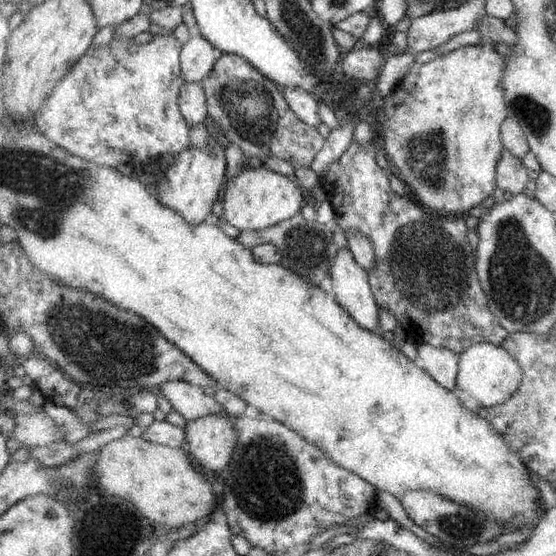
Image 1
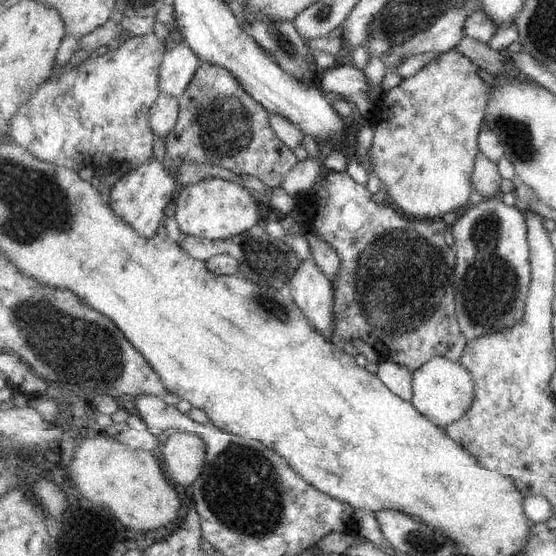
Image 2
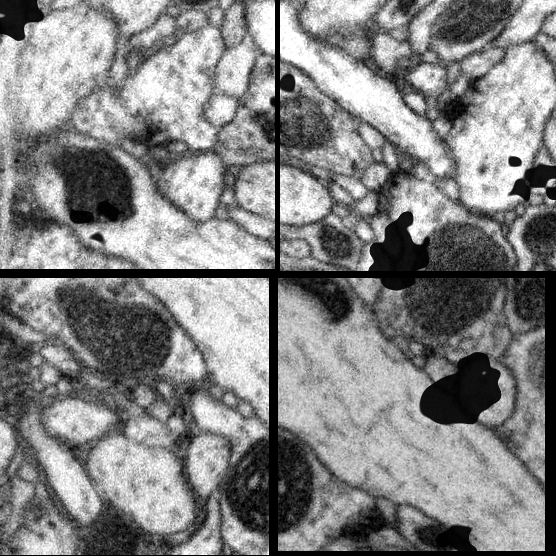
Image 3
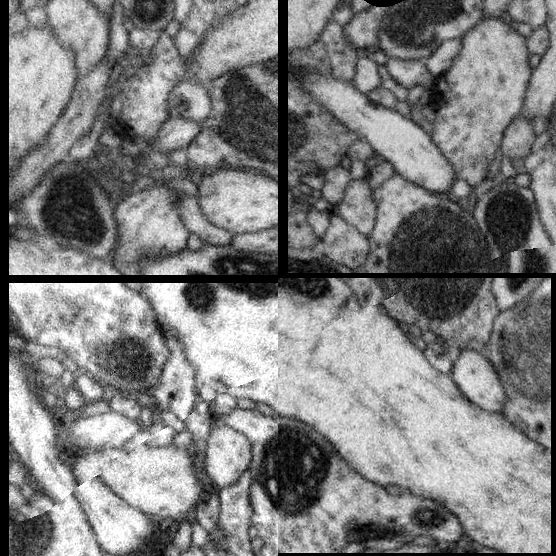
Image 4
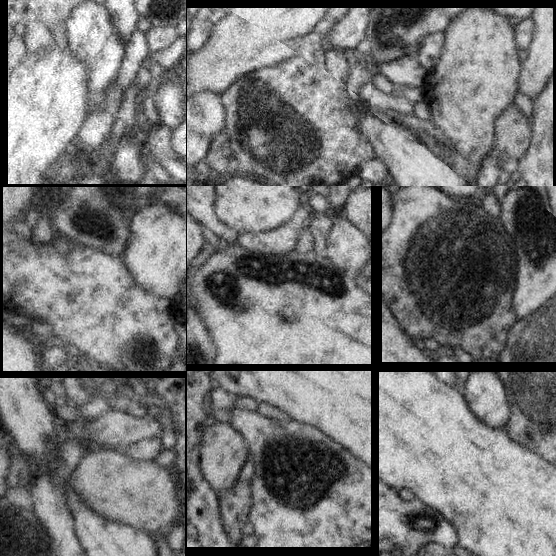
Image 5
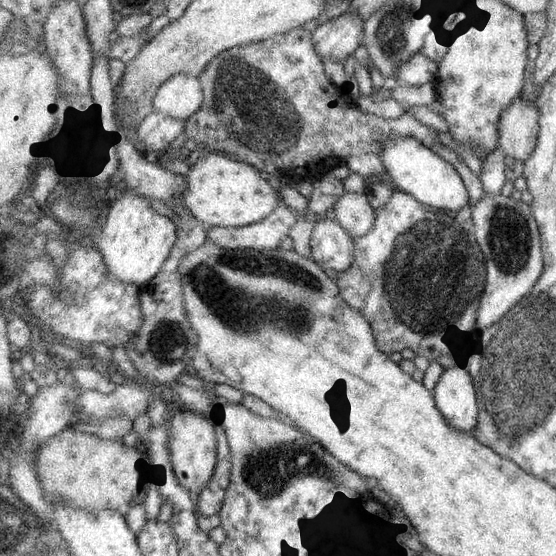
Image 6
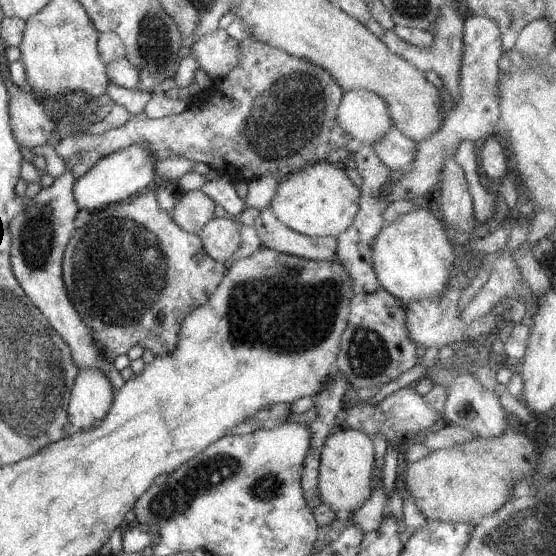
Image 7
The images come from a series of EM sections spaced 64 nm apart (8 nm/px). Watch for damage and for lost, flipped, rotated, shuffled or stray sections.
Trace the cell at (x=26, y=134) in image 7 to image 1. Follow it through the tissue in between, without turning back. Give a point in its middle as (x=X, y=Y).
(x=513, y=179)

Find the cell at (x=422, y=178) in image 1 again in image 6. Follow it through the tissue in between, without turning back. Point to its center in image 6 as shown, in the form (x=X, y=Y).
(x=490, y=46)

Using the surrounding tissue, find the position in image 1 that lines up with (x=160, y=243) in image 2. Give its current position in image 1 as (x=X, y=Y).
(x=208, y=237)

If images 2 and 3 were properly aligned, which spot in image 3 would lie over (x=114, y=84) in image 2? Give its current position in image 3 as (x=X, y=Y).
(x=172, y=74)

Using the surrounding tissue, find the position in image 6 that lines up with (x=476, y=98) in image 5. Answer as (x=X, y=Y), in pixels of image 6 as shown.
(x=481, y=95)

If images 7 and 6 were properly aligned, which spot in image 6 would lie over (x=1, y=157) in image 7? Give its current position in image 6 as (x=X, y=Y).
(x=547, y=165)

